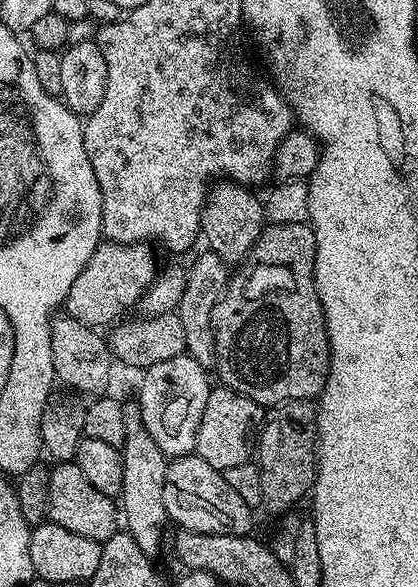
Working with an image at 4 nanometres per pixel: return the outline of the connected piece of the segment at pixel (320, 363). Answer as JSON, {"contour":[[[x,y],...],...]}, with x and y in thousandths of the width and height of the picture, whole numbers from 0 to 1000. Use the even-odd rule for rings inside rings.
{"contour":[[[732,378],[639,383],[612,409],[608,421],[598,424],[598,431],[579,441],[562,460],[569,462],[562,467],[557,462],[548,468],[541,496],[531,501],[531,509],[524,511],[507,532],[507,559],[512,560],[510,629],[522,630],[519,649],[550,664],[593,675],[593,681],[617,687],[629,695],[653,695],[675,685],[696,685],[699,681],[730,685],[758,680],[761,673],[770,670],[780,644],[789,637],[789,581],[785,579],[766,504],[756,497],[756,484],[751,482],[751,394],[742,390]]]}

